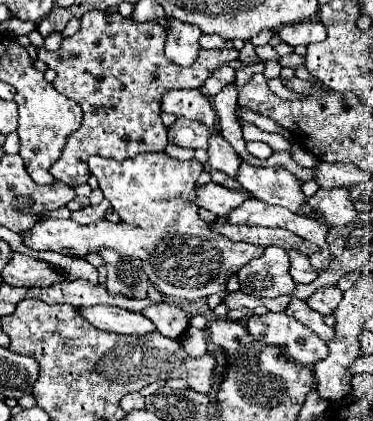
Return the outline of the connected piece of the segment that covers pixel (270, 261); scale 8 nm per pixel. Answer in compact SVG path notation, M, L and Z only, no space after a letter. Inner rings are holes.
M267 246L263 256L247 262L247 266L243 266L239 272L239 284L241 284L241 292L245 294L255 294L257 298L277 298L283 294L291 294L295 290L295 282L289 278L289 258L287 252L279 246Z

